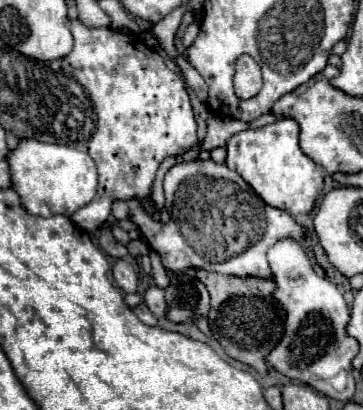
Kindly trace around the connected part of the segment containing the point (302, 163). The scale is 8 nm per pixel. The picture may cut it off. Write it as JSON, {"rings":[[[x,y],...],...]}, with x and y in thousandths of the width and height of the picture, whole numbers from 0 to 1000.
{"rings":[[[777,285],[716,315],[678,315],[634,334],[623,402],[645,407],[672,441],[744,500],[799,524],[854,520],[893,456],[898,417],[876,407],[821,354],[821,300]]]}

